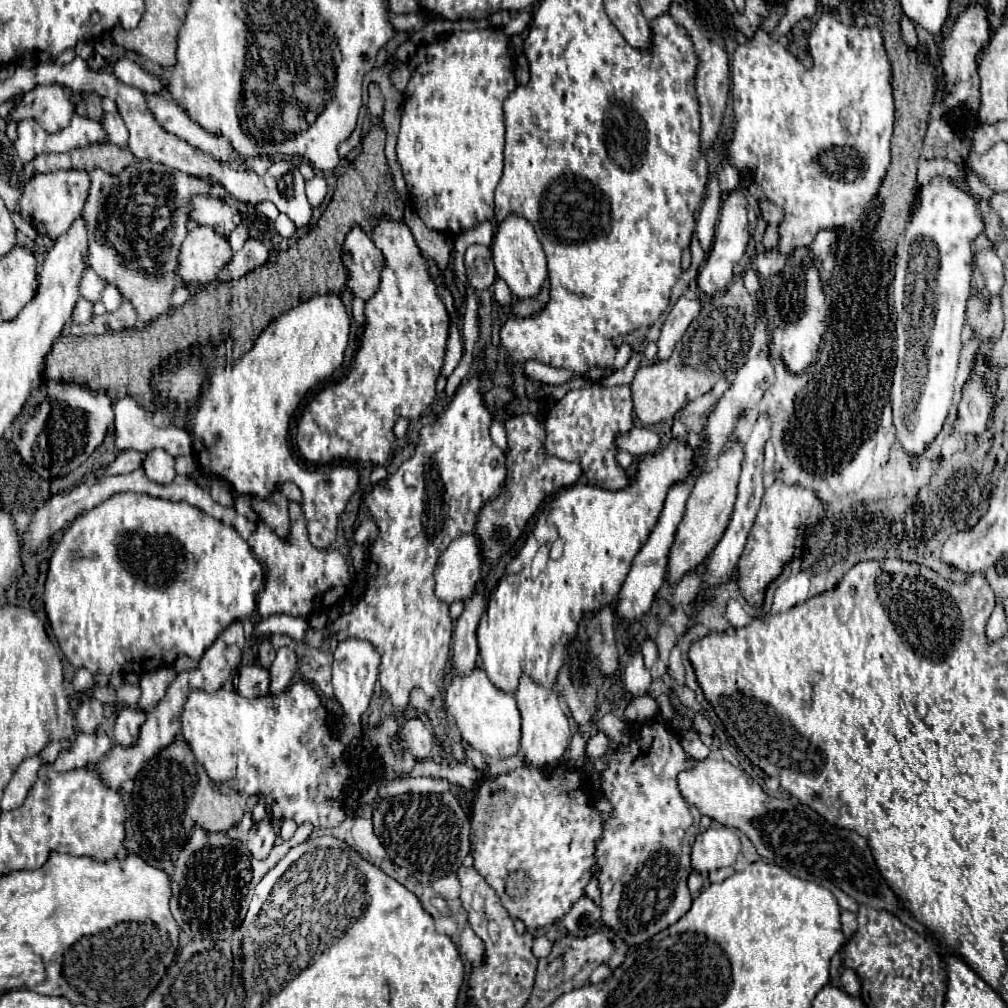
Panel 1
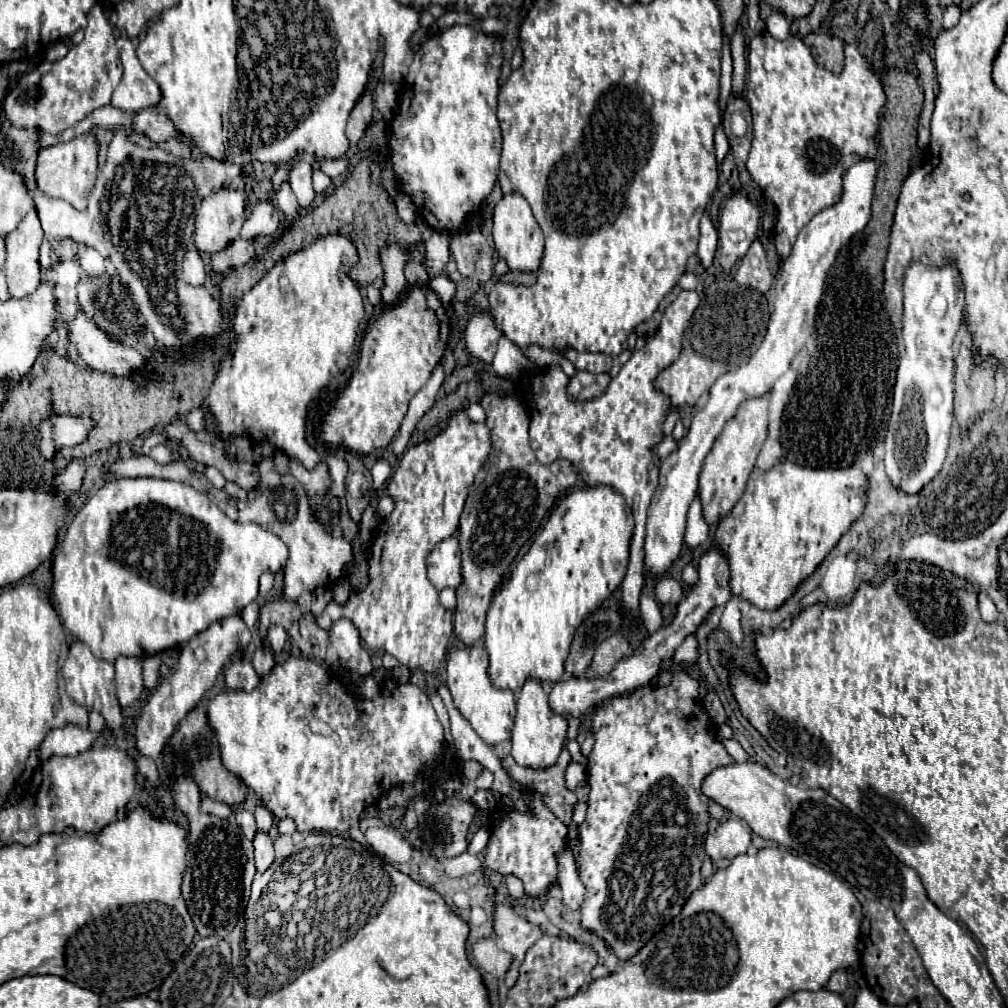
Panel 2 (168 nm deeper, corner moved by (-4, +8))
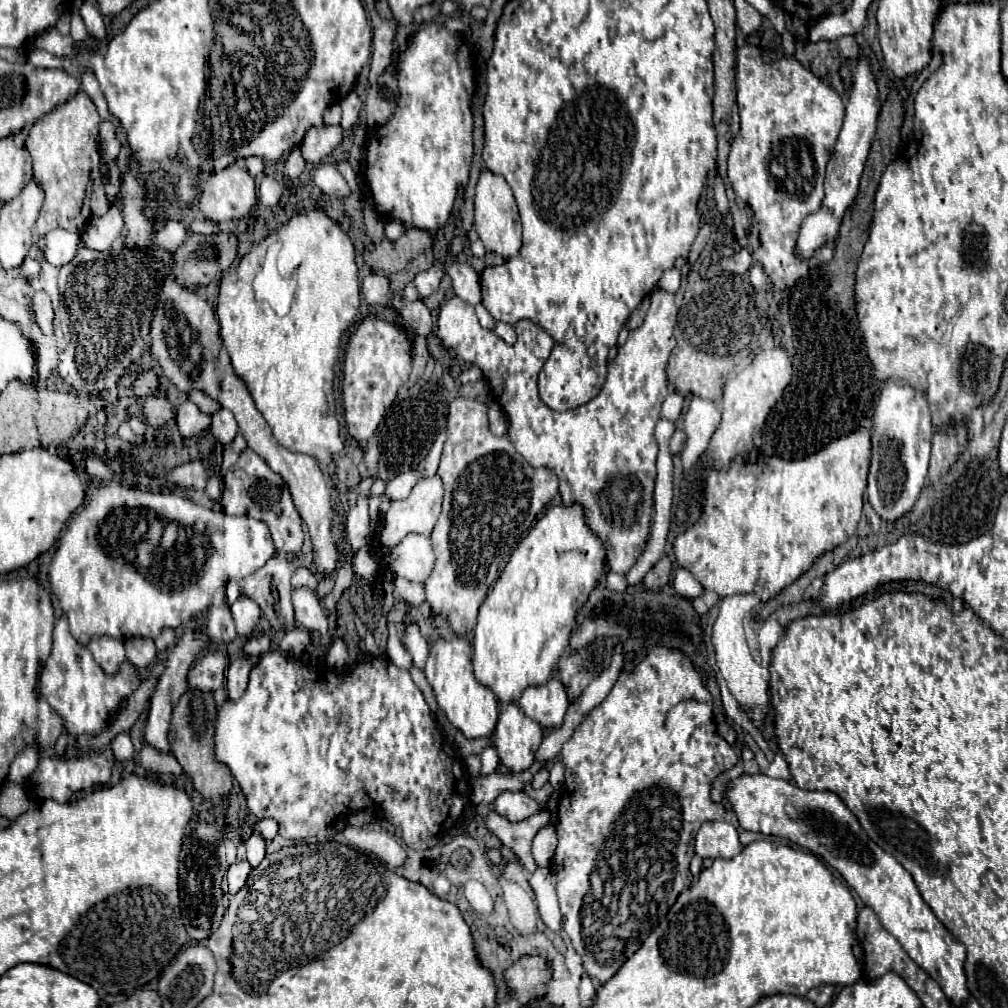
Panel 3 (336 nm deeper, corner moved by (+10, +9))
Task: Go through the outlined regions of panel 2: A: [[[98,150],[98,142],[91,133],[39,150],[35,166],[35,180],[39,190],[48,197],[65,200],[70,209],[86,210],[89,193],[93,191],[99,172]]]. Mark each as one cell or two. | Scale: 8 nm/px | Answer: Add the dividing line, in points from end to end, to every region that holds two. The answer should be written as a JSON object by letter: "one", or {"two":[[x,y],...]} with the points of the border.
{"A":"one"}

